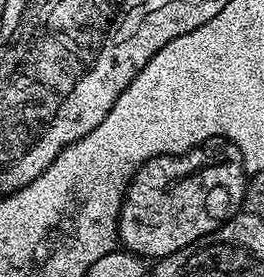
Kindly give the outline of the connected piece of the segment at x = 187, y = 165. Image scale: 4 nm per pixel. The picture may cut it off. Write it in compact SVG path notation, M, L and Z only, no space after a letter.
M217 144L214 150L194 148L185 154L164 154L147 160L129 182L125 199L121 201L121 217L117 220L117 236L120 245L130 254L145 260L156 260L187 248L195 240L215 232L226 220L242 209L245 201L247 171L241 154L232 144Z

